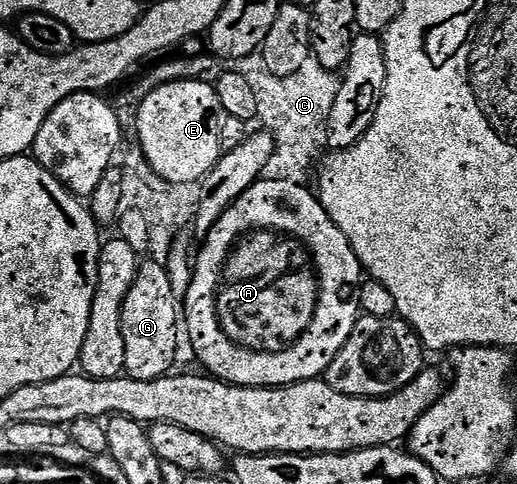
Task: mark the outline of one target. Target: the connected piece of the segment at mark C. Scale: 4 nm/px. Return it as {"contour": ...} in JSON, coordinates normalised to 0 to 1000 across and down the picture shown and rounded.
{"contour":[[[501,105],[455,122],[453,145],[482,171],[497,209],[499,248],[515,258],[509,262],[534,293],[534,314],[509,347],[505,368],[586,382],[603,331],[619,310],[632,308],[638,229],[652,207],[656,159],[623,138],[607,116],[596,118],[567,155],[538,159],[522,149],[509,110]]]}

